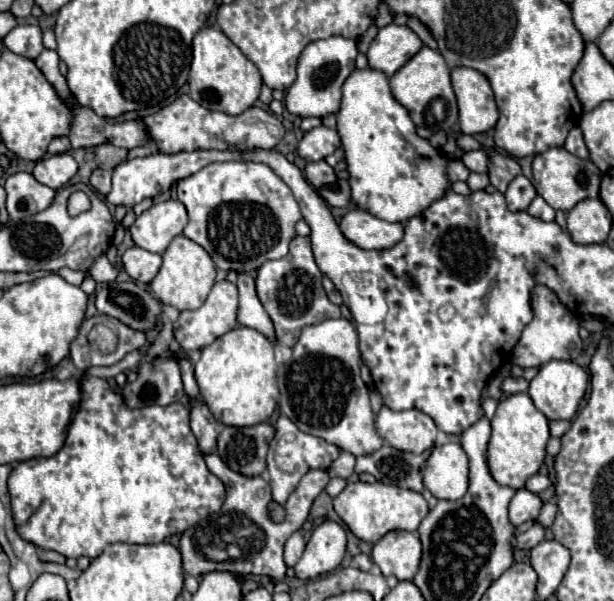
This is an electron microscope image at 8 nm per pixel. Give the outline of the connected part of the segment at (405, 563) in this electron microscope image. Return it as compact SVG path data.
M393 530L373 544L371 560L381 568L383 576L395 576L397 580L413 580L419 560L421 542L413 532Z

